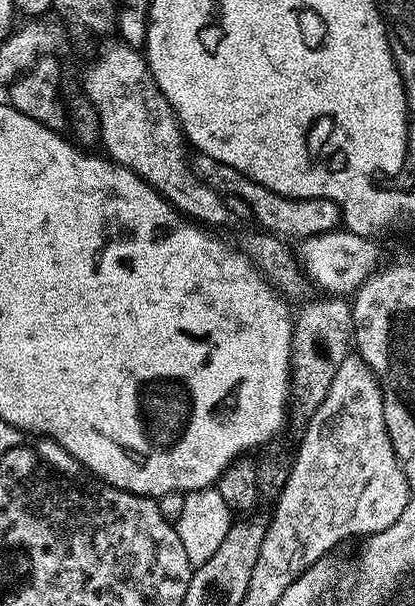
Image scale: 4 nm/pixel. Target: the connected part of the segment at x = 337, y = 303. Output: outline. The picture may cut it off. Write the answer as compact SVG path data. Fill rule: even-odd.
M319 296L309 302L293 319L293 343L289 357L289 397L287 422L293 425L294 435L304 434L311 416L327 400L331 380L339 372L339 364L351 353L353 342L353 308L344 297Z

